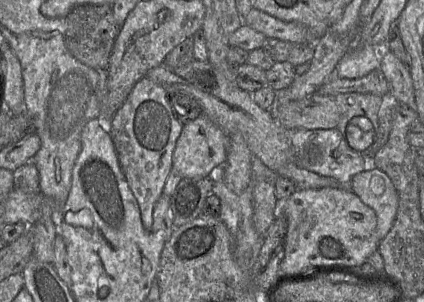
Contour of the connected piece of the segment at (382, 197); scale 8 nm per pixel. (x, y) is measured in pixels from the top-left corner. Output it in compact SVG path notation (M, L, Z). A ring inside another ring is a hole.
M377 168L365 170L352 177L350 190L375 211L376 234L381 241L390 231L398 209L398 193L391 179Z

